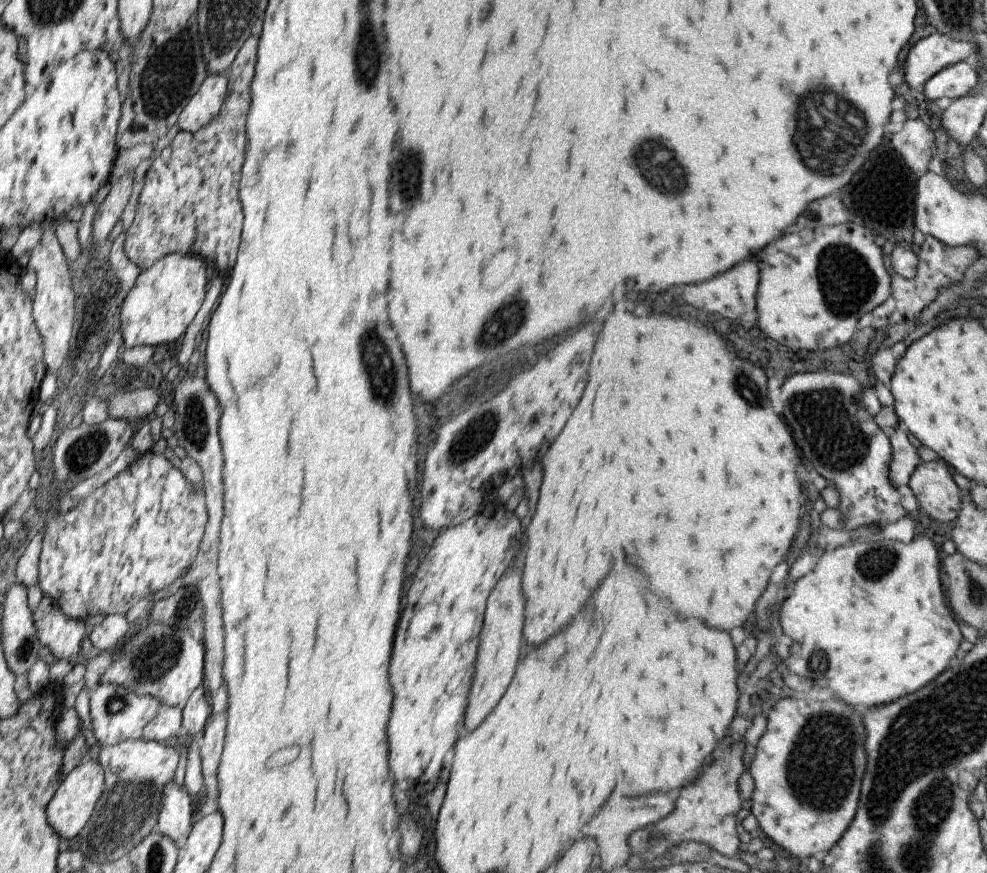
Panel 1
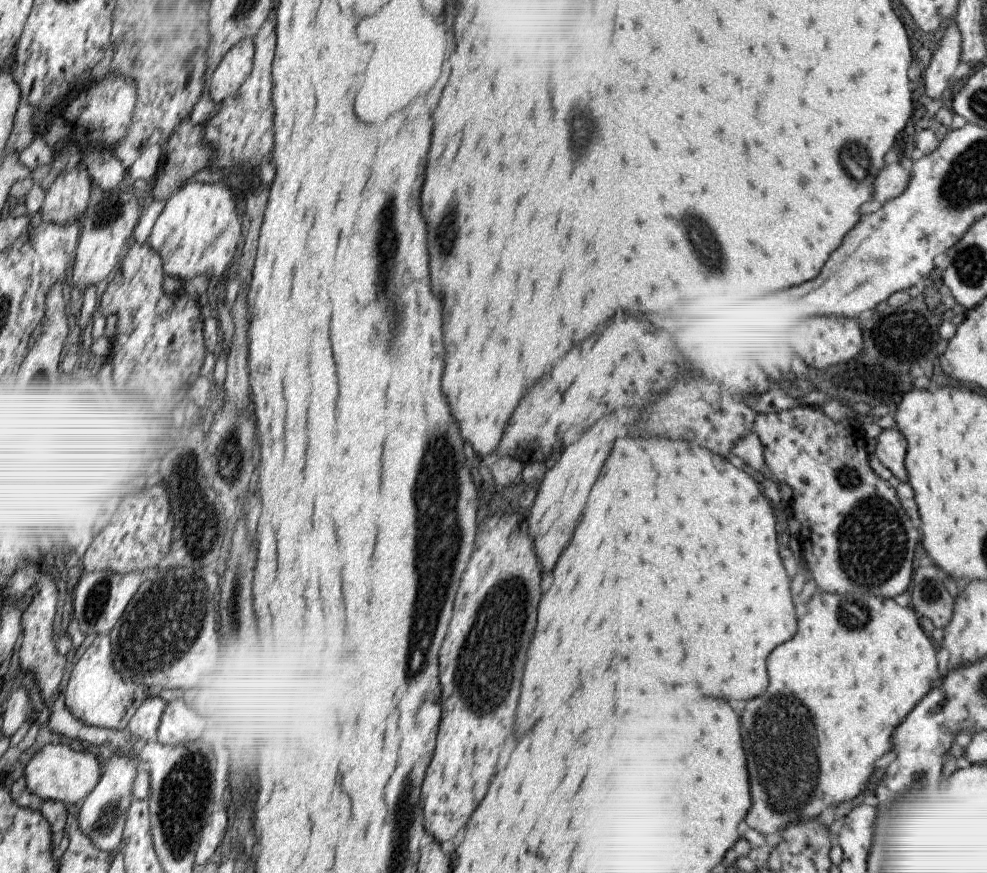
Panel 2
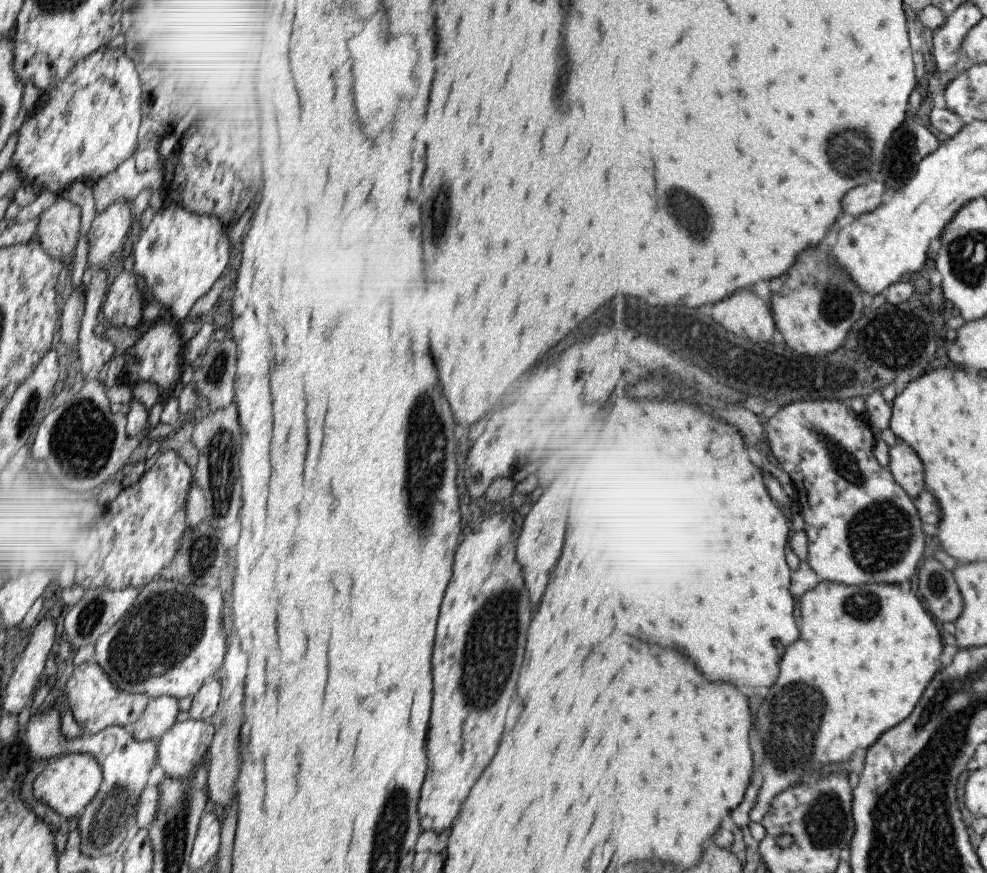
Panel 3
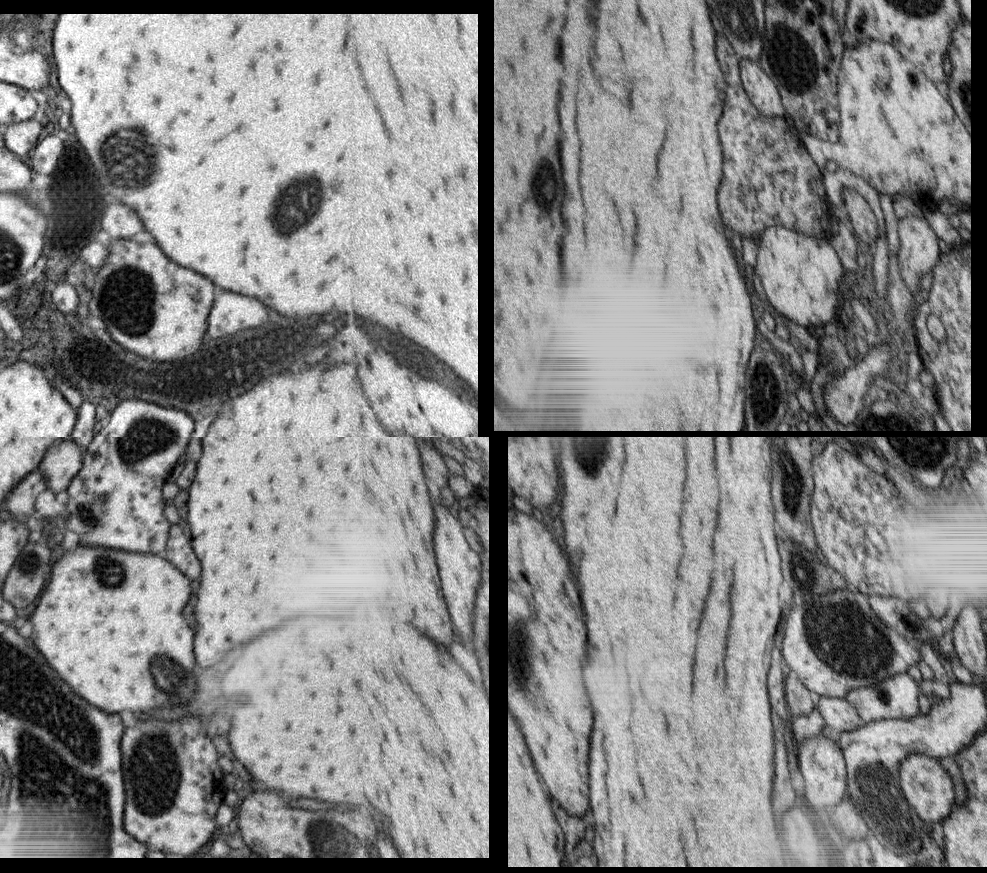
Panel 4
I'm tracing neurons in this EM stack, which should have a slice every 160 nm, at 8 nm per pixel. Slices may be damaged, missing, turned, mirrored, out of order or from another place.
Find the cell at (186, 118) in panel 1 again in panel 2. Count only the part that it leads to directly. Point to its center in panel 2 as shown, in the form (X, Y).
(233, 69)

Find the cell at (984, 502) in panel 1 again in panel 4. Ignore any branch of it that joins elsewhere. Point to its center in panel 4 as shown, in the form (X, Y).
(20, 502)

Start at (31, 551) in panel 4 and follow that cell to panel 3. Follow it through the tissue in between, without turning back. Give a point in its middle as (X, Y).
(937, 586)

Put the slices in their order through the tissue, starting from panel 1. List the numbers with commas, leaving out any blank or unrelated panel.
1, 4, 3, 2

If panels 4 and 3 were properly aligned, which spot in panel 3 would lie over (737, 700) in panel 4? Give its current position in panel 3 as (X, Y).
(263, 707)

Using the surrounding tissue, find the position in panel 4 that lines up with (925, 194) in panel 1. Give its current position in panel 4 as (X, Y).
(45, 208)

